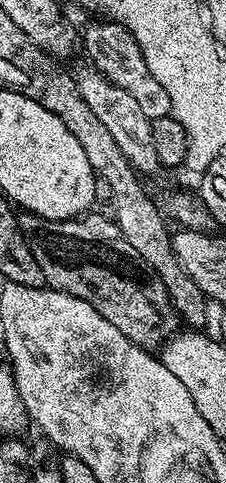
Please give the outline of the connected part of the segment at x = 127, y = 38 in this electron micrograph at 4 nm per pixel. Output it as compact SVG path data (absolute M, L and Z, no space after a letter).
M92 19L92 22L82 29L82 49L88 52L88 57L92 60L89 61L91 68L98 70L107 81L113 81L118 87L122 87L122 91L127 91L138 102L142 115L146 115L153 121L171 114L170 95L166 95L166 87L162 87L162 83L158 83L158 79L154 79L154 75L150 75L150 67L146 67L146 59L142 59L142 47L138 47L134 35L130 35L130 31L126 31L126 27L122 27L117 21Z

